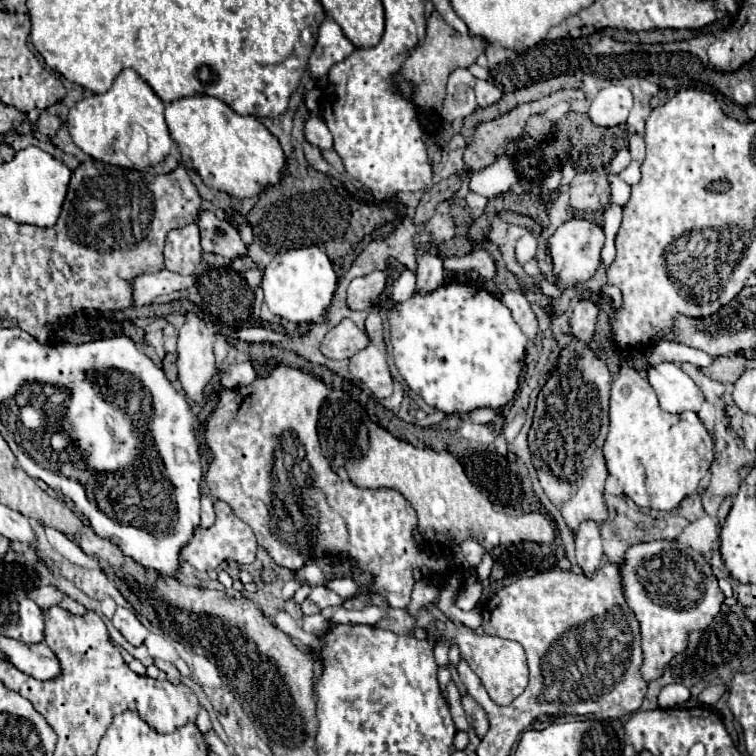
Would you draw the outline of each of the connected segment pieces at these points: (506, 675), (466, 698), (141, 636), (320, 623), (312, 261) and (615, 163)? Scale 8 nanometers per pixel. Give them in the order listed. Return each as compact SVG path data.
M437 607L431 613L427 613L425 609L421 609L419 615L417 615L417 625L423 627L423 629L427 629L435 619L437 619L437 637L447 635L449 643L457 643L459 645L461 657L479 675L479 679L483 681L489 697L497 705L509 705L515 697L519 697L525 691L525 685L527 685L527 661L525 661L521 645L517 645L515 641L501 639L501 637L475 635L475 631L469 629L469 627L465 627L465 625L455 625L455 623L445 621L443 613Z
M463 695L461 697L461 703L463 703L463 709L465 709L465 715L467 715L467 721L471 723L471 727L477 731L479 737L483 737L489 729L489 721L487 721L487 713L483 711L483 707L471 697L471 695Z
M117 607L111 623L135 647L139 647L145 641L145 637L149 635L149 631L141 625L141 621L137 619L137 615L133 611L125 609L125 607Z
M319 613L317 615L309 615L309 617L303 617L303 629L309 631L309 633L319 633L319 631L329 629L329 621Z
M303 247L303 249L293 249L293 251L285 251L273 257L273 261L265 267L263 271L263 283L261 283L263 295L265 295L265 303L267 307L291 321L291 323L321 323L325 317L325 311L329 309L331 301L333 301L333 293L337 289L337 275L333 271L333 265L329 261L329 257L313 247Z
M623 147L623 149L615 155L615 159L611 161L611 171L621 171L621 169L625 169L625 167L629 165L629 161L631 161L631 153L629 153L627 147Z

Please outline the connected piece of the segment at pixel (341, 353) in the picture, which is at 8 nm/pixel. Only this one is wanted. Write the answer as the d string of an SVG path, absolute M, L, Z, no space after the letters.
M343 319L323 337L321 353L329 359L351 359L367 343L369 339L365 337L365 331L361 331L351 319Z

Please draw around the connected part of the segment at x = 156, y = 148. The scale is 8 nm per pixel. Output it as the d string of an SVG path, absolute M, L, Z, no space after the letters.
M123 69L107 93L89 95L69 111L67 127L75 145L97 161L137 169L149 175L163 175L181 165L181 153L169 133L163 111L163 101L139 73Z

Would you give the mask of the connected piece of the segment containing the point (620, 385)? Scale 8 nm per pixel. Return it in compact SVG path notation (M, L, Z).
M623 365L611 385L611 425L609 435L603 445L605 465L609 475L617 477L619 485L623 487L623 493L633 499L643 509L659 509L659 511L671 511L675 509L687 495L697 491L699 481L709 473L709 467L713 463L713 441L705 429L705 425L699 421L695 413L681 413L671 415L661 411L657 403L657 395L647 379L643 379L635 369Z

